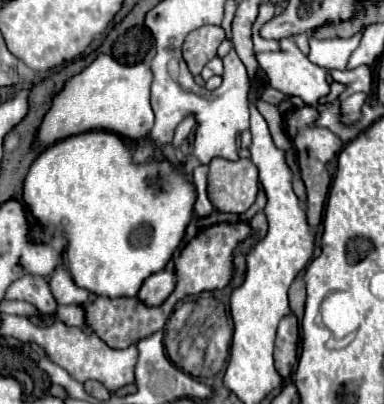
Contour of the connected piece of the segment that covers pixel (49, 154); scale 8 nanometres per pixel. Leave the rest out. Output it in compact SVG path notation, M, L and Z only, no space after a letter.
M89 131L67 137L47 147L31 163L23 183L23 201L33 219L45 227L53 227L63 219L67 221L65 253L69 273L79 287L101 297L135 297L141 283L167 265L181 245L187 223L193 219L197 193L191 179L161 175L159 171L153 171L151 165L135 165L129 145L129 141L107 131Z

